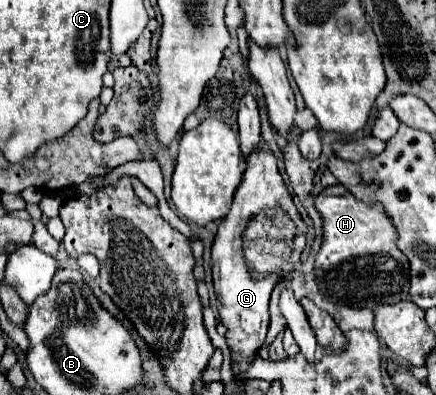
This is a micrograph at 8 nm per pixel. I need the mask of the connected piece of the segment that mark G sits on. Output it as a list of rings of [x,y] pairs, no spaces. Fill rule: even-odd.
[[[247,92],[241,102],[239,102],[239,138],[241,138],[241,150],[243,156],[247,158],[247,170],[249,174],[253,172],[251,178],[243,178],[239,188],[235,190],[233,196],[233,206],[229,210],[229,214],[221,220],[219,224],[219,232],[215,236],[213,242],[213,284],[215,284],[215,292],[219,298],[219,314],[221,314],[221,322],[227,326],[227,344],[233,350],[233,374],[237,376],[237,372],[245,370],[251,362],[251,358],[255,356],[255,352],[259,350],[259,346],[265,342],[265,334],[267,334],[269,326],[269,300],[277,281],[280,276],[271,273],[261,280],[257,276],[253,276],[248,270],[243,250],[241,250],[241,236],[245,231],[247,222],[259,214],[261,210],[267,208],[275,208],[281,206],[291,220],[295,220],[295,224],[303,226],[303,232],[295,236],[295,250],[303,250],[307,244],[307,224],[303,222],[301,214],[297,212],[293,198],[279,174],[277,168],[277,158],[275,154],[267,148],[267,146],[257,146],[261,142],[261,124],[259,124],[259,108],[257,108],[257,100],[251,92]],[[253,150],[253,152],[251,152]],[[251,152],[251,154],[249,154]]]

